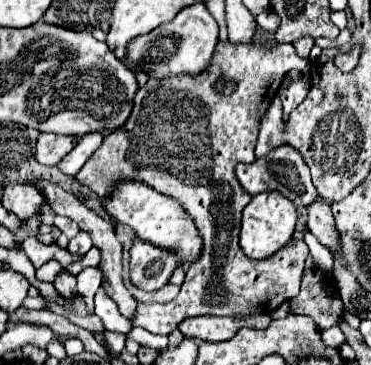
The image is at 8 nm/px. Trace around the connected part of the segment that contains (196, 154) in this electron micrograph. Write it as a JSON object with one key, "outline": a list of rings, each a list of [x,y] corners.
{"outline":[[[219,42],[211,66],[197,76],[175,76],[169,78],[171,86],[159,86],[157,78],[149,78],[143,88],[137,90],[131,116],[127,118],[121,130],[107,134],[99,150],[87,160],[83,170],[75,176],[81,184],[89,186],[99,196],[109,194],[113,186],[123,180],[139,180],[151,186],[153,190],[173,196],[185,206],[193,218],[201,238],[203,250],[201,258],[193,262],[187,270],[181,292],[167,304],[143,304],[137,302],[135,316],[131,318],[133,326],[141,326],[151,334],[171,334],[177,324],[189,316],[215,314],[215,316],[247,316],[247,314],[271,314],[285,300],[291,300],[299,294],[303,264],[309,256],[309,248],[303,240],[287,244],[265,260],[253,260],[243,254],[239,246],[239,224],[243,206],[251,200],[245,190],[241,190],[235,178],[235,164],[255,160],[255,144],[259,134],[259,120],[275,98],[283,76],[289,70],[299,70],[299,56],[293,46],[277,44],[273,50],[259,50],[257,44],[231,44]]]}

